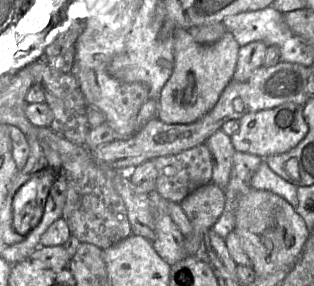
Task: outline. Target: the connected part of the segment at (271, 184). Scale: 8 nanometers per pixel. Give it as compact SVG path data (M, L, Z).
M265 159L251 178L250 186L254 189L271 191L283 197L294 208L298 205L298 187L276 174Z

